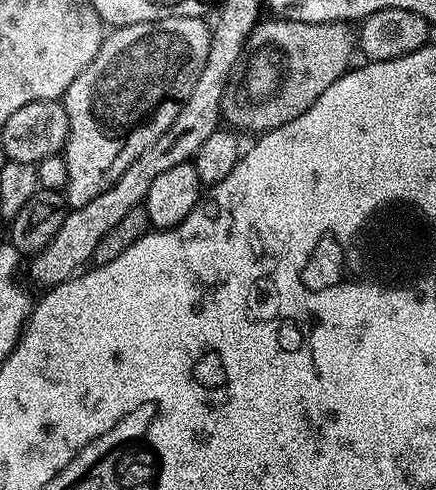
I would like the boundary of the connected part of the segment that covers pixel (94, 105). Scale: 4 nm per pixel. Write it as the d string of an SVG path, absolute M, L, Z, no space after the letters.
M202 16L165 18L157 22L127 24L104 35L97 58L89 62L86 70L61 97L65 114L69 114L67 144L61 153L67 167L65 199L68 209L85 206L85 202L93 202L97 194L105 194L105 190L129 170L129 162L173 126L173 118L177 118L181 106L189 94L193 94L193 86L197 86L211 49L213 32L207 22Z

